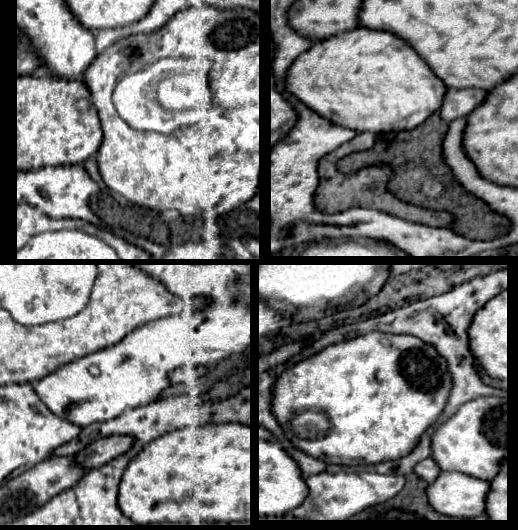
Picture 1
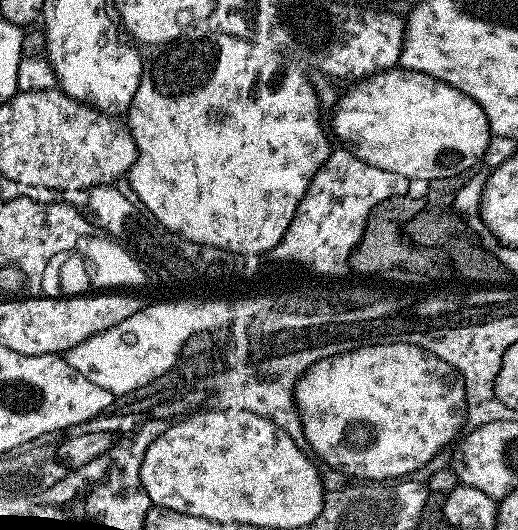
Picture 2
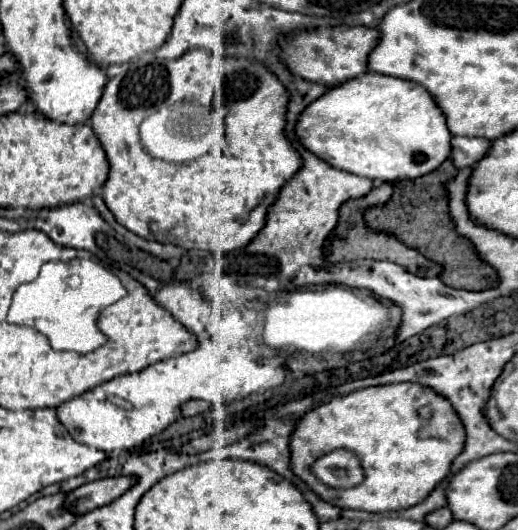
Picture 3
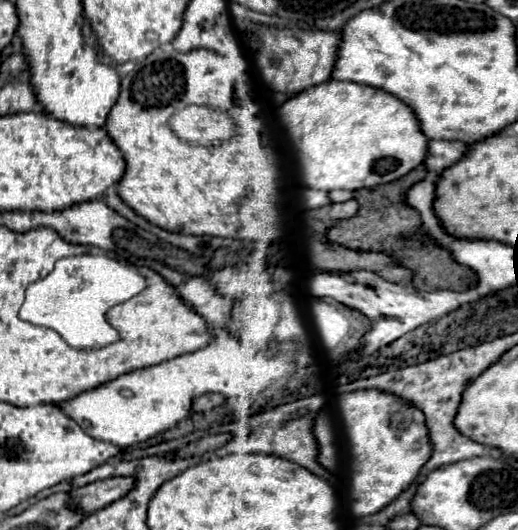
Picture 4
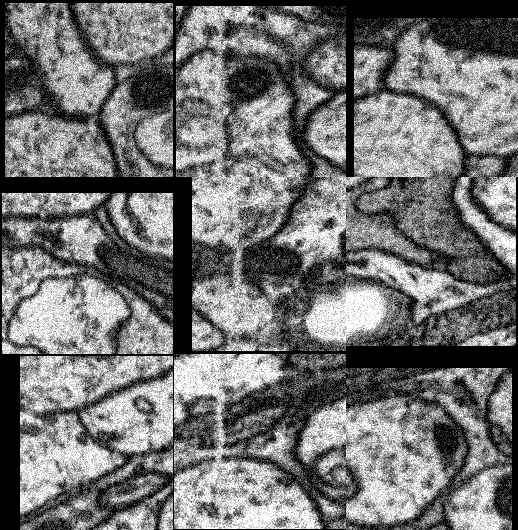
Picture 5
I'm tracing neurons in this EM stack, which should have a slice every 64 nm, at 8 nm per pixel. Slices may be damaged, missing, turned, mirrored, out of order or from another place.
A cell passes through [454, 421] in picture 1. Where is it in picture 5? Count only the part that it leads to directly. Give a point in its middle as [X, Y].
[490, 507]

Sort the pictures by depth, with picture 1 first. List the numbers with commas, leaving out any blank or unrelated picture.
1, 5, 3, 4, 2

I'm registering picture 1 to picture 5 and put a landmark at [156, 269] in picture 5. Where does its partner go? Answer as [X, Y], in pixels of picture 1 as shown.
[146, 220]

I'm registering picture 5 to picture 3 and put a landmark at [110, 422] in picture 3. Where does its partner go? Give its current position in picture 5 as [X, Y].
[130, 424]

